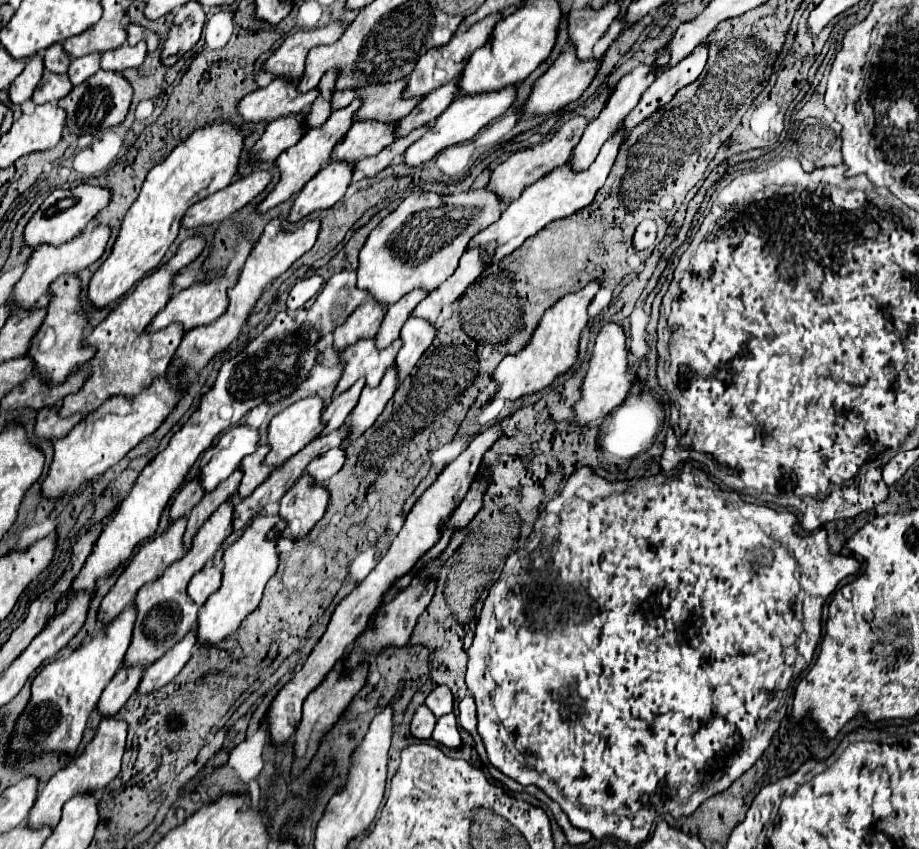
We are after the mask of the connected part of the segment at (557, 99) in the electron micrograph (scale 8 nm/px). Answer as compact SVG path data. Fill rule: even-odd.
M568 46L558 58L556 62L534 82L532 92L528 96L528 100L522 104L520 114L528 116L528 118L536 118L542 114L550 114L556 112L560 108L564 108L566 104L578 100L582 96L582 92L588 88L588 84L592 82L592 78L596 76L596 70L600 66L600 60L588 60L588 62L580 62L576 60L576 54L572 52L572 48Z

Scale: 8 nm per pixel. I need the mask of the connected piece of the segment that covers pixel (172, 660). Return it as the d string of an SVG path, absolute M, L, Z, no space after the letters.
M192 630L180 644L176 644L176 648L172 648L172 652L168 652L166 656L156 660L156 664L152 664L144 670L140 686L136 692L140 696L144 696L148 692L162 688L164 684L172 682L176 678L176 674L184 668L184 664L190 660L194 644L196 644L196 634Z

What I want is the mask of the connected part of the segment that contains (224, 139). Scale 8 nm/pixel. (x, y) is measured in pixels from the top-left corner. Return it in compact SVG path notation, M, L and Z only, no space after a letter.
M212 124L200 128L178 144L166 160L148 172L140 196L120 224L120 232L110 256L90 278L88 300L94 310L102 310L108 304L118 302L138 284L138 280L160 266L166 250L178 236L180 220L190 204L232 184L246 134L248 132L240 132L230 124Z

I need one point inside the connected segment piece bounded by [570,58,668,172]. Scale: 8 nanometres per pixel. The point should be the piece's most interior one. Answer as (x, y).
(626, 94)

